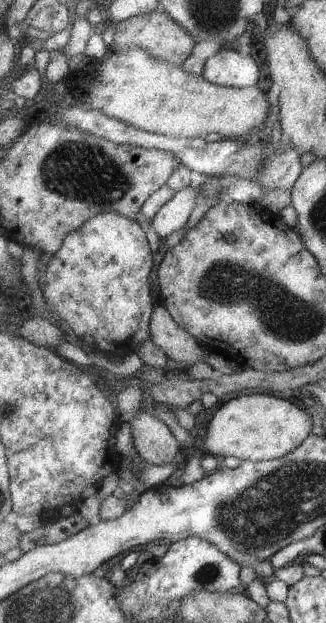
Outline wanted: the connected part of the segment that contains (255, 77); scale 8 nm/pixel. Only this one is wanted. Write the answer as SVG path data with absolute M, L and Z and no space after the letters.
M226 46L206 62L203 76L222 87L247 88L260 80L260 62L251 55L242 56L240 52Z

